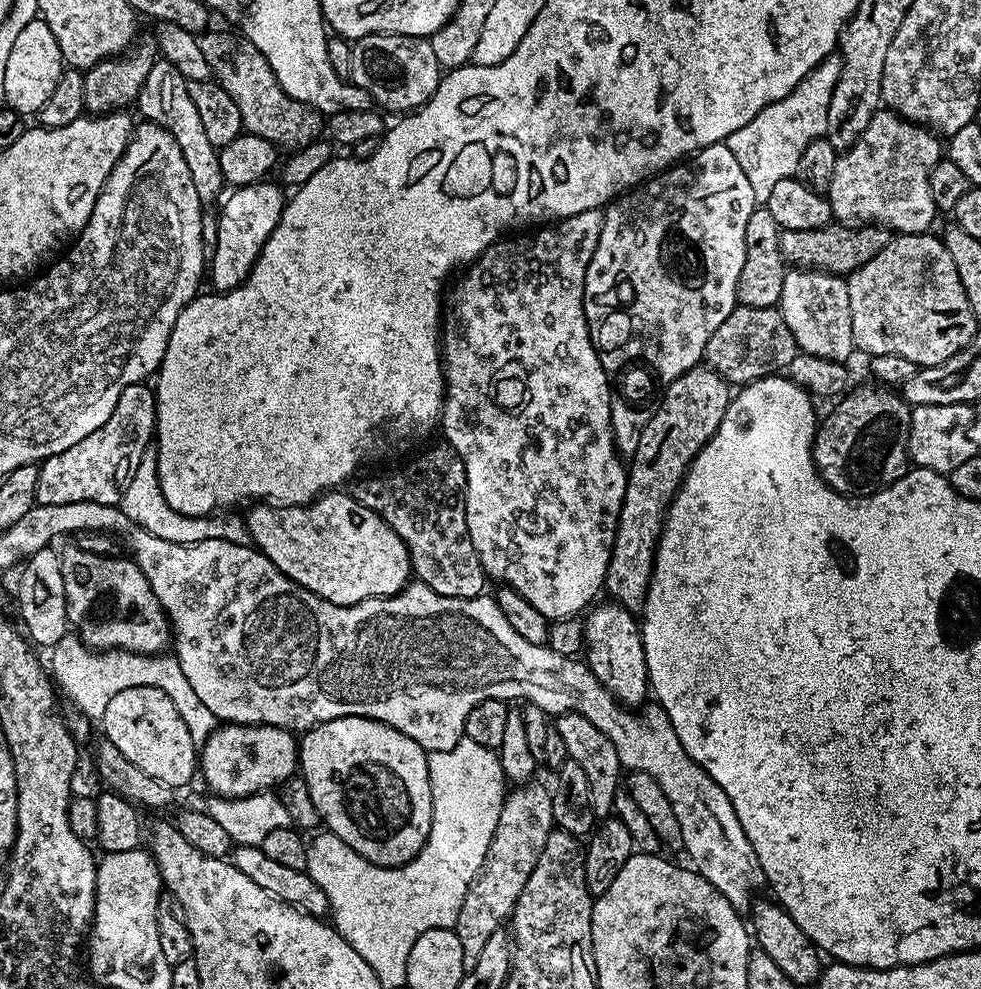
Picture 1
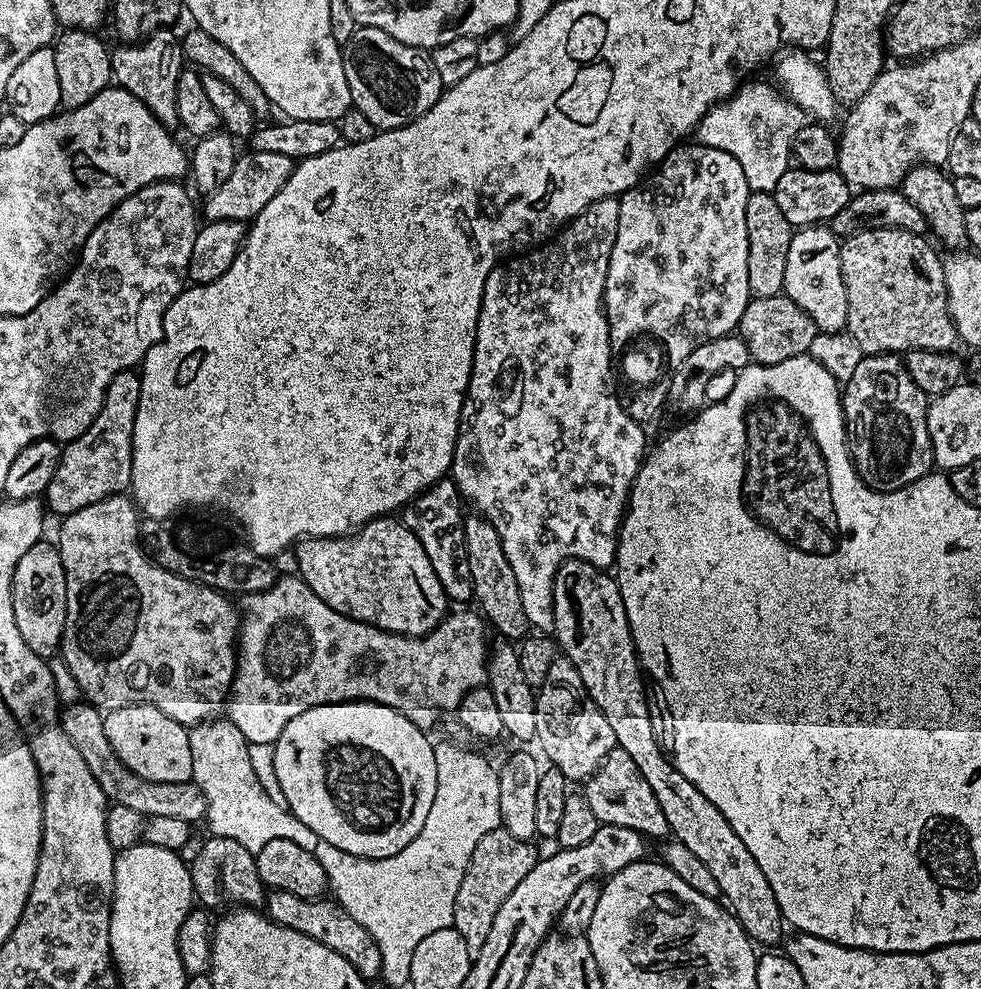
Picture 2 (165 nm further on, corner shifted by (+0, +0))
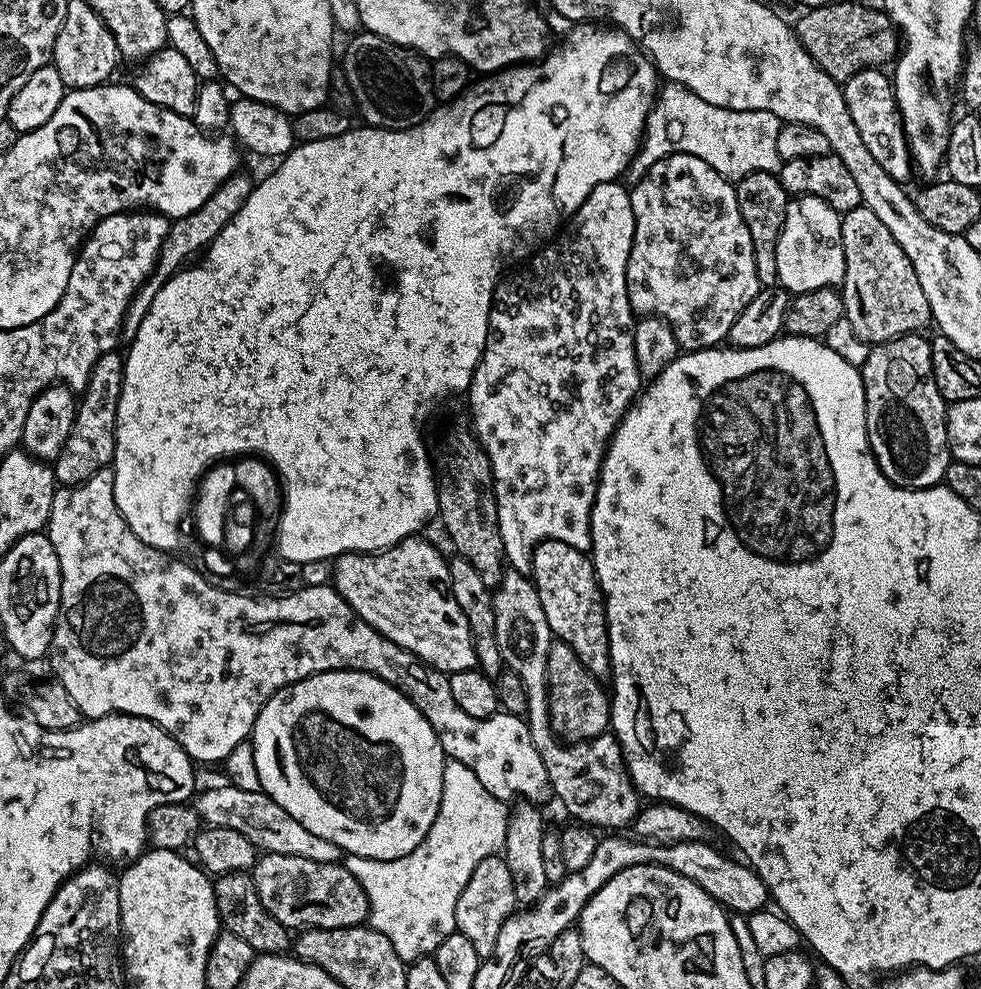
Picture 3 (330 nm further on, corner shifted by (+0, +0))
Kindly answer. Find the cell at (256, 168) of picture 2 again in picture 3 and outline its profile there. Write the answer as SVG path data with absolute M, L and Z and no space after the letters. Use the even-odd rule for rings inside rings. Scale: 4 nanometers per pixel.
M242 172L233 173L229 180L222 182L222 186L218 186L218 190L214 190L214 194L210 194L210 198L206 198L206 202L202 202L202 206L198 206L198 210L194 210L194 214L186 214L169 223L168 233L162 242L155 269L128 303L128 309L120 327L121 341L130 342L136 337L138 326L142 326L142 318L146 318L146 310L150 310L150 302L154 302L154 294L158 294L158 290L162 290L165 282L189 263L188 256L194 255L195 252L203 253L212 240L218 238L218 234L222 234L226 222L230 222L230 218L238 214L238 210L245 204L253 187L254 180L251 180L248 175Z

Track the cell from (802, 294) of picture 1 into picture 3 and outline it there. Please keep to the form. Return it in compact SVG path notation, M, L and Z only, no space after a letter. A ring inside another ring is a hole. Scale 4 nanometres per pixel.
M798 196L789 199L786 218L778 238L778 284L789 293L836 288L844 283L844 247L841 213L834 211L822 198Z

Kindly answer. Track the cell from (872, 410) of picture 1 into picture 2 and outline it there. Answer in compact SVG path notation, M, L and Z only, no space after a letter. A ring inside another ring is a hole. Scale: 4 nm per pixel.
M868 354L854 370L854 378L850 378L842 388L842 403L844 405L844 428L848 432L848 452L852 455L852 464L856 473L864 479L864 483L870 485L875 492L893 492L899 488L911 488L919 485L933 471L932 443L930 442L930 430L928 429L928 401L929 396L910 378L910 374L904 369L903 359L896 354Z

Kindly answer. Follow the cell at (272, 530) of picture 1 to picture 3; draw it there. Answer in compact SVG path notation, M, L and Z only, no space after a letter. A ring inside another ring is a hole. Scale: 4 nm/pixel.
M419 535L407 536L402 542L384 548L381 552L347 552L336 557L330 577L336 592L346 598L346 602L374 630L378 630L390 642L413 652L423 664L437 668L439 672L451 674L477 667L474 642L466 614L454 602L454 594L448 581L448 560L428 540L420 540Z

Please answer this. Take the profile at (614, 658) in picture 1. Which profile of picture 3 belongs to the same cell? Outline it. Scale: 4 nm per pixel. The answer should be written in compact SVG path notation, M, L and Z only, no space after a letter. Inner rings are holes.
M543 540L532 551L530 579L538 590L542 610L546 610L546 622L550 622L553 637L566 642L566 646L578 654L578 662L582 662L592 676L607 677L612 671L608 623L604 613L604 596L596 581L591 559L585 553L574 550L574 546L566 546L566 542Z

